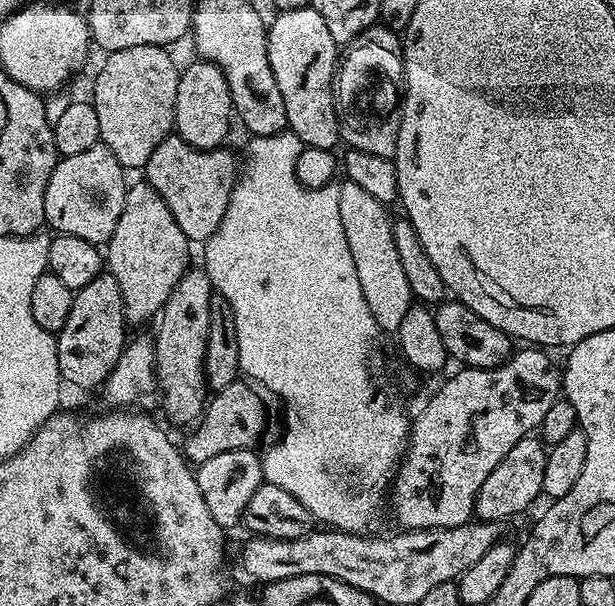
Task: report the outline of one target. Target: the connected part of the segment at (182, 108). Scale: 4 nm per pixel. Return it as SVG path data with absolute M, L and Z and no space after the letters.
M193 60L193 65L183 66L178 79L178 95L174 103L175 136L195 149L218 149L225 144L224 136L234 123L230 87L226 75L214 62Z

